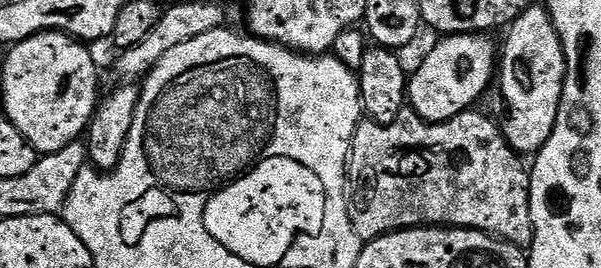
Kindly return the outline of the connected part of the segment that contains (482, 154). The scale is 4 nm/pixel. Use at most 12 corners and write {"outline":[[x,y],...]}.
{"outline":[[478,111],[362,120],[362,242],[452,227],[533,243],[530,170]]}

